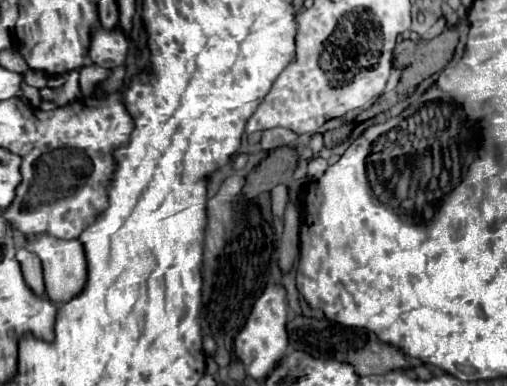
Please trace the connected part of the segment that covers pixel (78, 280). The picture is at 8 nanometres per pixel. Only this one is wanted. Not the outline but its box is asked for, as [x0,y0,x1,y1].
[27,235,87,303]

